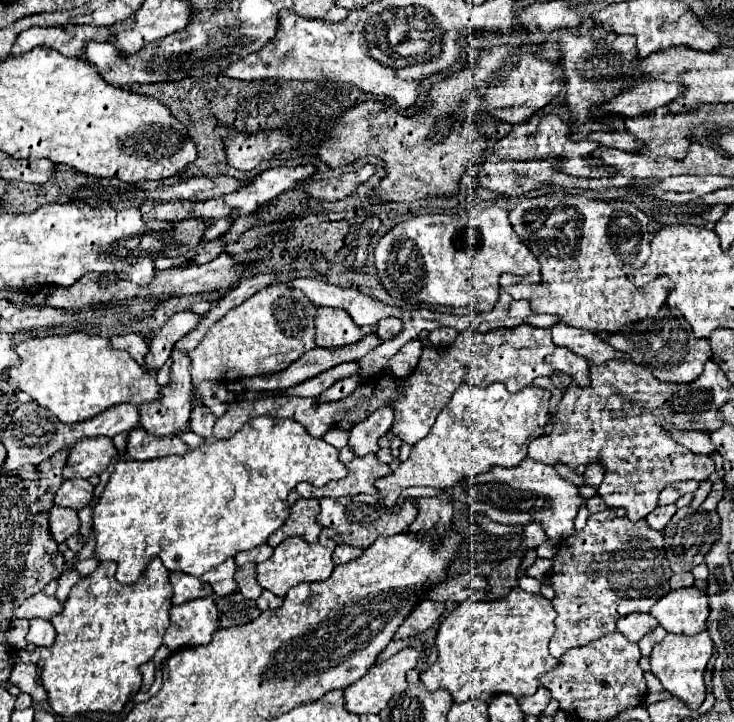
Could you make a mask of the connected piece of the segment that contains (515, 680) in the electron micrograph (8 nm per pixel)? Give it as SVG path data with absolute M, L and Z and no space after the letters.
M514 586L508 596L498 600L460 602L440 624L434 640L438 658L426 672L420 674L420 680L428 690L446 688L452 694L454 702L466 702L472 698L488 700L490 696L500 692L508 692L516 698L532 694L538 688L540 674L552 670L558 664L558 660L548 652L548 642L554 634L554 618L556 612L548 598L544 598L542 594L528 594L518 586Z

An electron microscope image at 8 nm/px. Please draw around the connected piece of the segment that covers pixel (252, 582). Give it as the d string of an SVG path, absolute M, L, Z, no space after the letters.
M250 564L250 570L238 568L236 570L236 582L238 582L238 590L248 598L248 600L256 600L262 594L262 588L256 580L256 566Z

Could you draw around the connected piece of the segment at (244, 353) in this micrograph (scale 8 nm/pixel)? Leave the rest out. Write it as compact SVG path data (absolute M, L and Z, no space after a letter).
M272 284L250 296L240 306L228 310L200 340L200 344L188 352L192 364L190 374L194 384L202 380L216 382L240 382L244 378L278 374L292 362L312 350L314 344L314 316L316 306L304 300L300 290L284 284Z

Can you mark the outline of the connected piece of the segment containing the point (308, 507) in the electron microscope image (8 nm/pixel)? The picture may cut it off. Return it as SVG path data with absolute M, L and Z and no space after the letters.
M296 490L290 492L290 516L288 520L268 538L268 544L276 548L280 542L284 542L290 536L302 536L308 542L316 542L322 526L316 520L316 514L320 510L316 498L302 498Z

